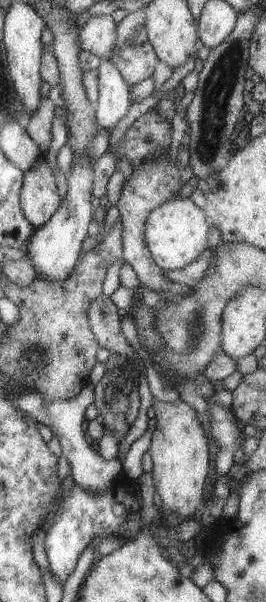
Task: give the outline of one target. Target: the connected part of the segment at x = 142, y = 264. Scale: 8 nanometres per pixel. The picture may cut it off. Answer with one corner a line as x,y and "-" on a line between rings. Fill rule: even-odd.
166,155
159,159
151,159
149,163
143,163
143,167
139,167
139,171
135,171
133,175
129,175
123,184
119,200
116,207
123,221
122,232
122,259
128,263
133,272
137,275
139,283
145,285
147,289
153,291
161,291
171,283
167,279
167,275
161,268
154,263
153,257
150,255
150,249
147,248
145,241
145,224
147,215
155,210
155,207
162,206
163,203
178,197
177,191
181,189
181,185
186,178
192,174
189,167
179,169
177,165
171,163

